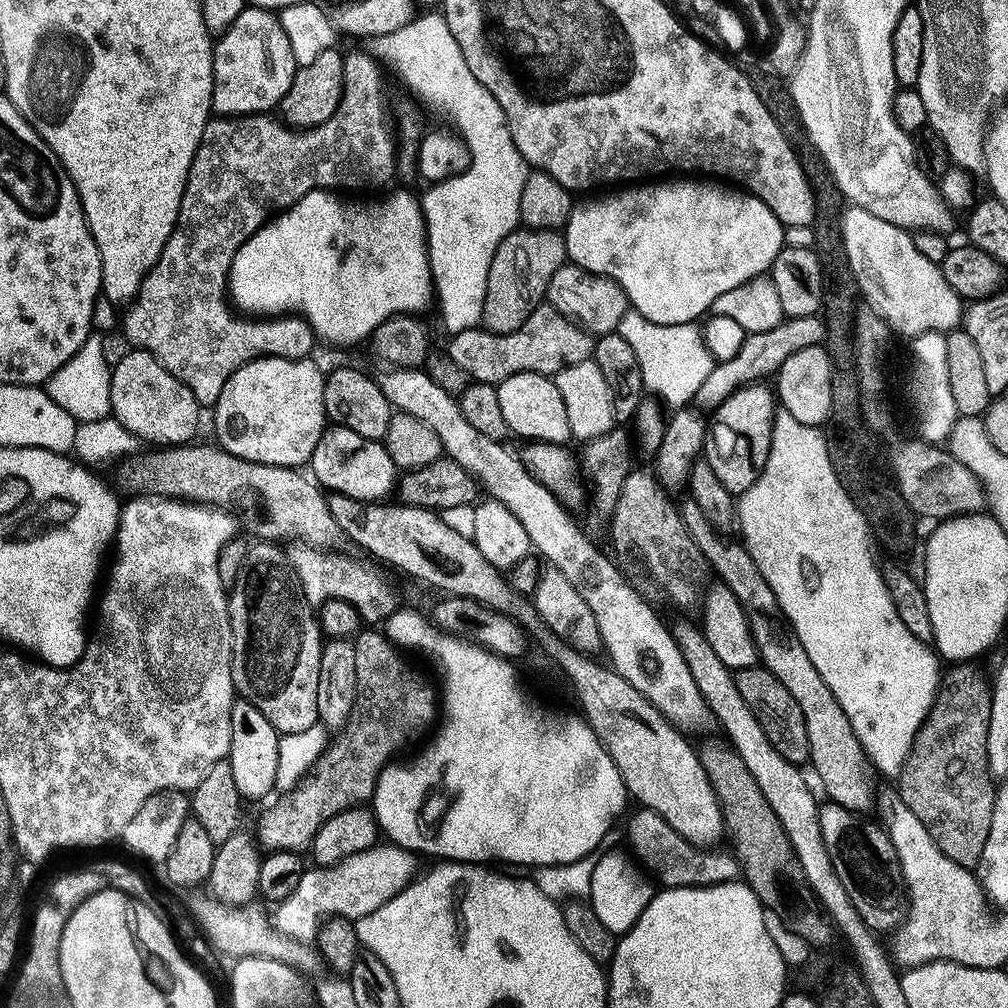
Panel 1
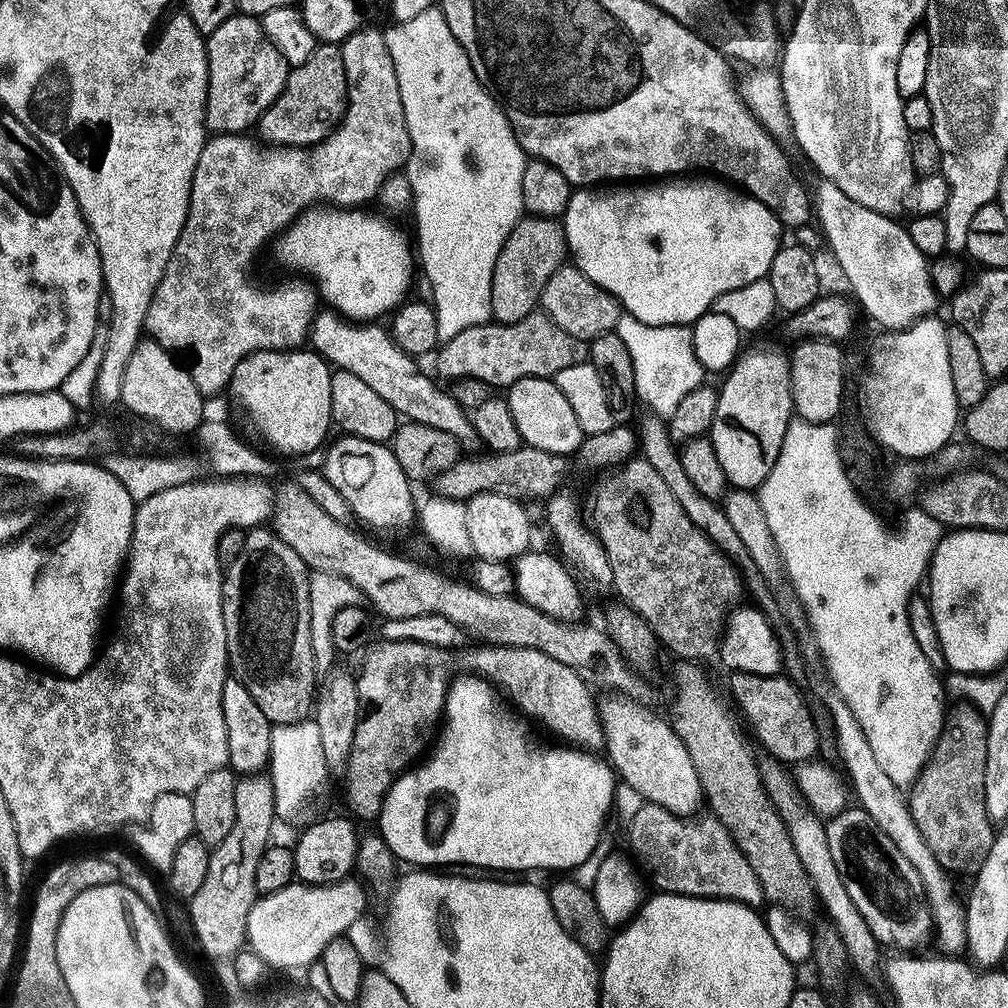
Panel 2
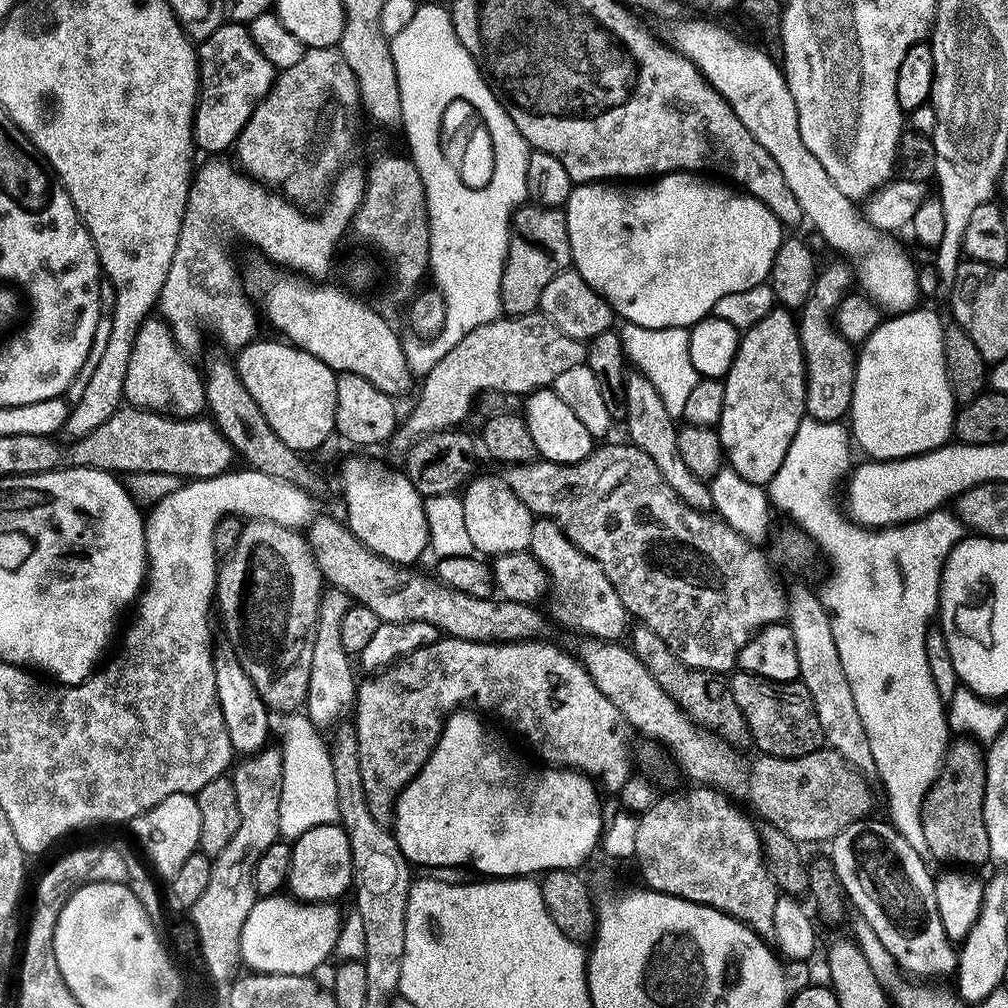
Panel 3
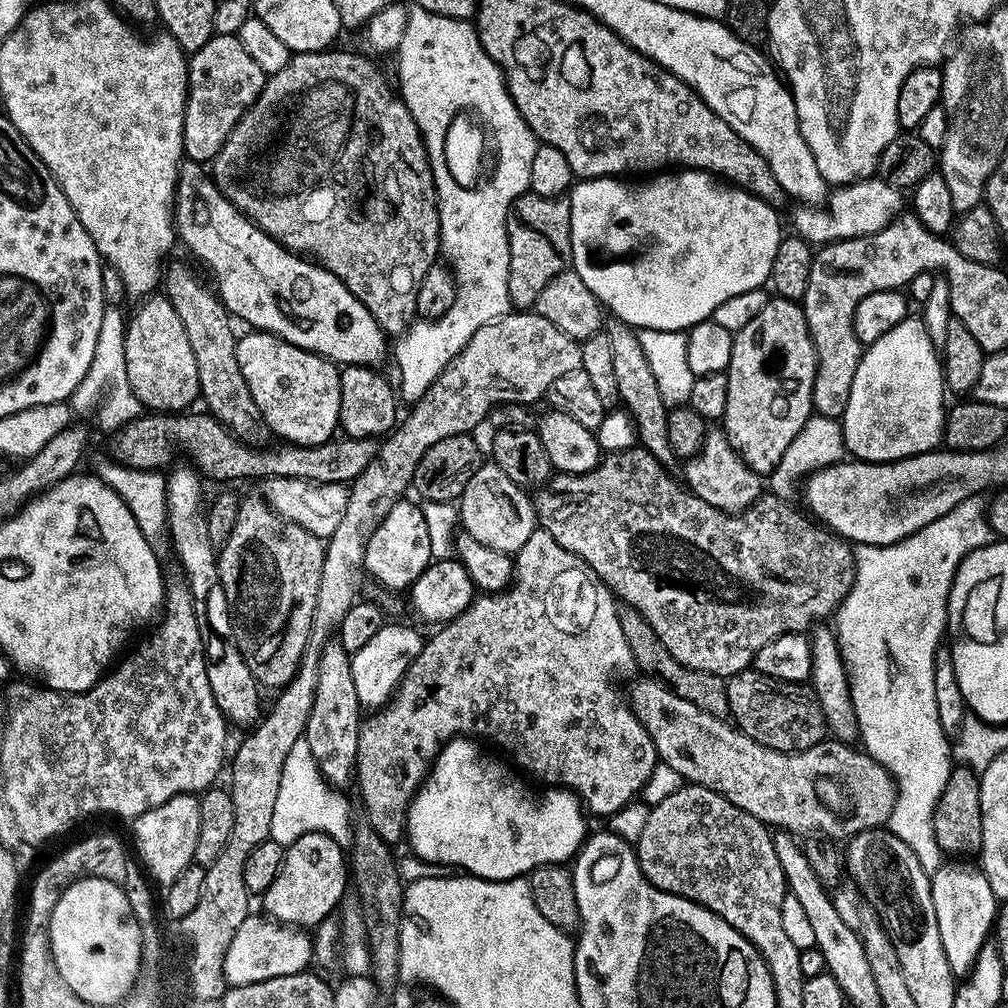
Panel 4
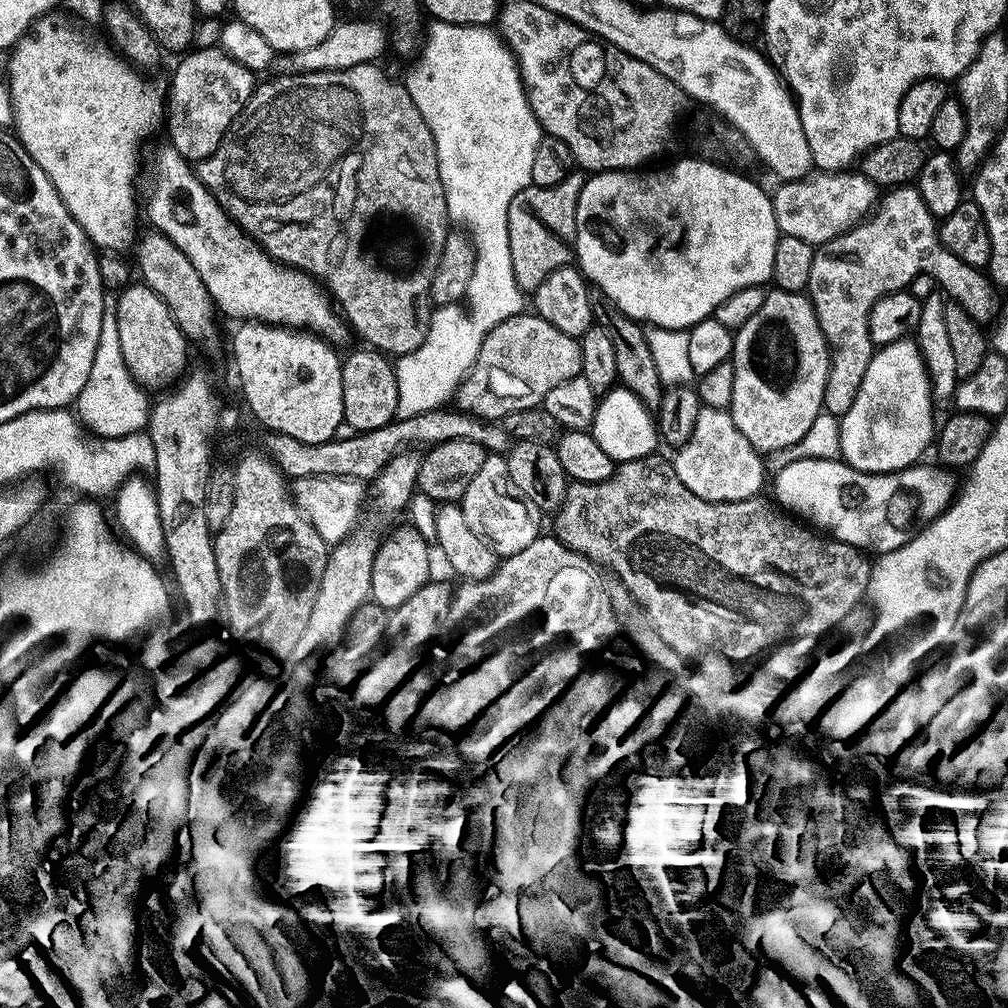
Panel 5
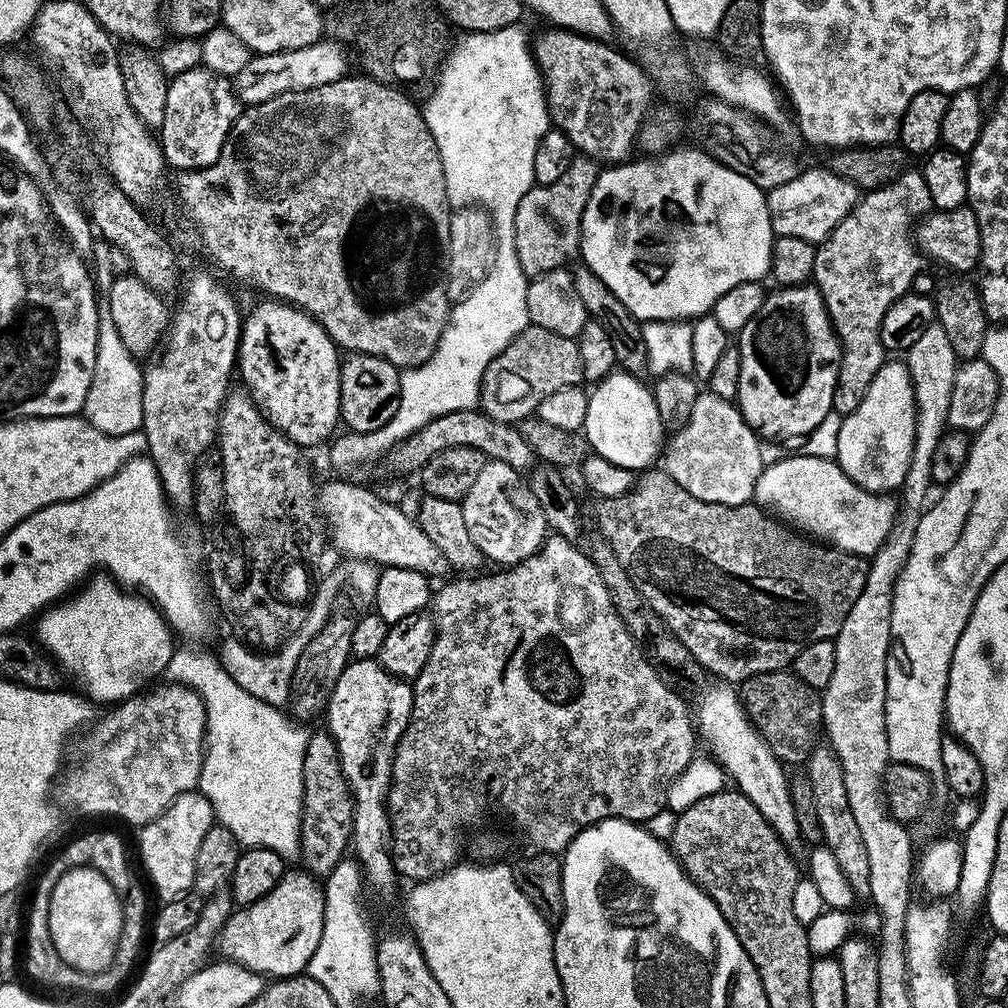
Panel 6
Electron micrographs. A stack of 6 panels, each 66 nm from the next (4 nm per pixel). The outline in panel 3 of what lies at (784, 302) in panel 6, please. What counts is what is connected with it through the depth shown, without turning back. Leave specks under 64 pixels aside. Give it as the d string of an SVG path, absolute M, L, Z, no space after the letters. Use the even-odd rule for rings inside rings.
M783 306L773 307L752 328L741 335L740 345L734 362L724 381L724 405L720 415L718 431L720 447L727 467L751 484L766 486L778 474L786 450L798 430L800 421L805 419L806 386L804 385L804 351L800 345L800 330L793 313Z

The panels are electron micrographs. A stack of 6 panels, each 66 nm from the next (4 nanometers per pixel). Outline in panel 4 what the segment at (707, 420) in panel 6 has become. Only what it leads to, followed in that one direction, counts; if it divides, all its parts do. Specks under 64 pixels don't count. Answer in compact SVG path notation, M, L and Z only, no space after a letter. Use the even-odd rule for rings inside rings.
M712 430L704 437L700 455L692 457L683 465L687 487L703 498L710 506L733 514L743 513L761 499L761 477L750 471L741 461L740 455L730 446L723 431ZM688 479L688 480L687 480Z

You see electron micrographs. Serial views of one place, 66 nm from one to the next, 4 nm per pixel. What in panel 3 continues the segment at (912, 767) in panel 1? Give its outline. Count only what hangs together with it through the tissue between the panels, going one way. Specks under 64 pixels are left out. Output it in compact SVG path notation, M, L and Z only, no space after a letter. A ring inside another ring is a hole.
M956 738L948 745L940 773L930 786L922 802L922 834L926 834L927 855L941 860L944 866L970 866L966 864L984 864L992 860L990 854L990 834L986 834L984 821L984 791L986 790L986 752L975 739Z

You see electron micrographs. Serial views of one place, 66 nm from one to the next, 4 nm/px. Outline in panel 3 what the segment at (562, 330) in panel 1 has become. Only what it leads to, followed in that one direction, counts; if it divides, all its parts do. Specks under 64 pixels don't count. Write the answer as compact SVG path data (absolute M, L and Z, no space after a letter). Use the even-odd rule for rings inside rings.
M543 314L504 316L486 322L470 330L470 334L466 334L450 354L446 354L446 358L439 360L422 377L421 384L424 385L420 388L420 401L405 420L403 417L392 435L390 448L404 454L431 432L446 432L463 425L460 423L467 418L468 412L470 416L476 396L482 391L498 390L524 396L549 387L558 374L585 363L585 360L585 341L562 334L562 330L558 330L558 326L551 324Z

